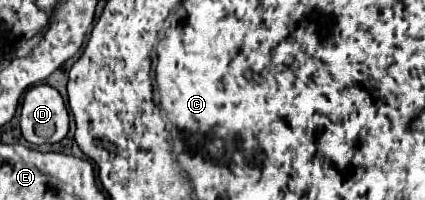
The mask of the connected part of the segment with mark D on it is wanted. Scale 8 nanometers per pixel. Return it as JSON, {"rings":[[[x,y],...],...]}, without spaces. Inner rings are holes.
{"rings":[[[48,84],[28,88],[22,100],[20,128],[30,144],[56,144],[68,134],[68,110],[60,92]]]}

